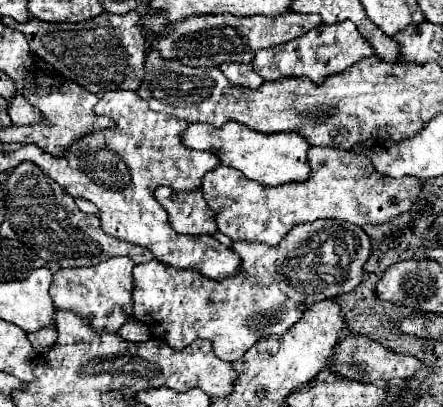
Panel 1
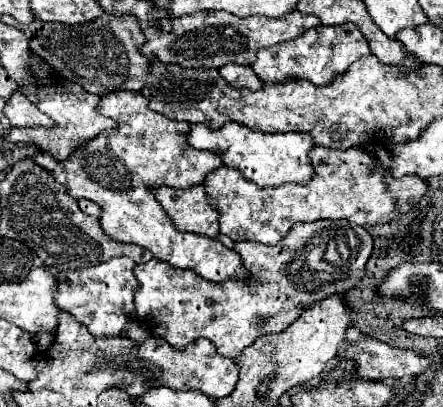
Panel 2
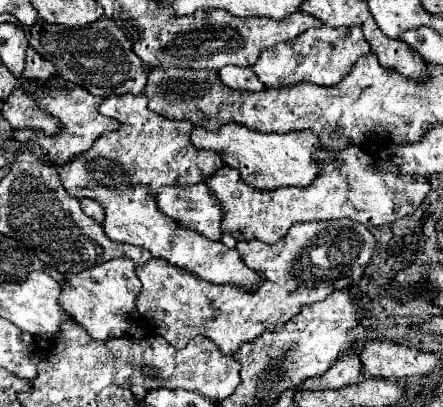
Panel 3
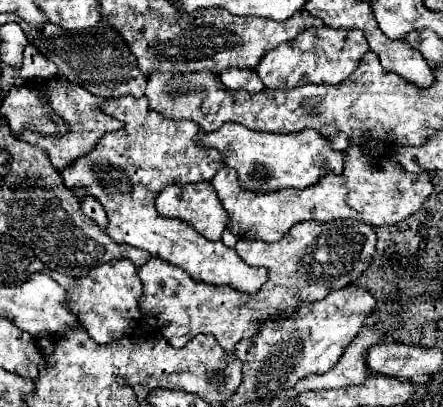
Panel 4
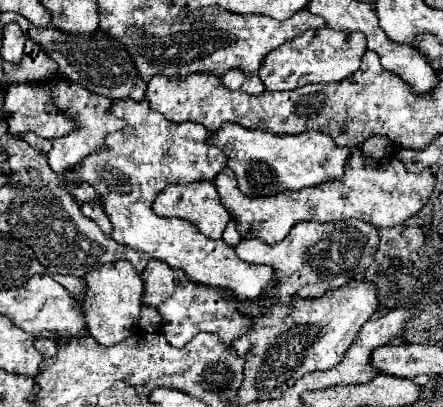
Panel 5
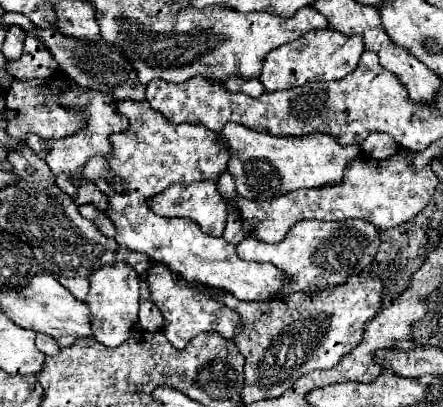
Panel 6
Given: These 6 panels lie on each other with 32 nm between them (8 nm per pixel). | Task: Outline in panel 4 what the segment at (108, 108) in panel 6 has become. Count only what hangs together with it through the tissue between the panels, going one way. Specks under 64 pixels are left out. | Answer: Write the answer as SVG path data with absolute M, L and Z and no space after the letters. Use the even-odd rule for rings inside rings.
M54 76L52 80L42 80L42 82L40 80L30 80L30 82L24 82L24 86L38 90L42 94L44 102L50 104L52 112L56 116L60 116L68 124L68 130L62 136L40 136L36 132L20 132L18 134L20 140L30 142L34 146L40 146L50 156L50 162L52 162L52 166L56 170L62 170L64 166L72 164L76 158L88 154L106 132L114 132L114 130L122 128L120 120L102 114L100 106L104 104L104 98L98 98L98 96L90 94L88 90L80 88L78 84L72 84L72 82L64 80L64 78Z

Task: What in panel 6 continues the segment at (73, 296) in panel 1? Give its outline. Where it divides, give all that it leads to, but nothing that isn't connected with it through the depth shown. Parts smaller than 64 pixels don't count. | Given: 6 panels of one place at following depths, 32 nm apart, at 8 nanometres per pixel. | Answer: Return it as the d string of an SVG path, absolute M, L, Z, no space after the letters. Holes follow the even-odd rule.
M114 262L98 268L88 276L90 292L86 296L86 304L90 308L90 320L92 320L92 334L94 338L108 346L116 348L136 332L140 332L138 324L138 302L140 302L140 276L134 272L134 268L126 262Z

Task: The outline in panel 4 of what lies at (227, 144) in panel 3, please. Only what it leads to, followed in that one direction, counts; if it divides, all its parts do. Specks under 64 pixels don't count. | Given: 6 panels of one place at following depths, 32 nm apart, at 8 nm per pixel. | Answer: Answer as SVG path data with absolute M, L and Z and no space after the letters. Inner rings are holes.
M226 122L220 130L216 132L204 132L202 136L196 138L196 142L200 142L200 146L206 148L216 148L222 156L226 166L234 166L238 172L238 178L242 182L242 186L246 190L252 192L276 192L276 190L284 190L284 188L306 188L316 184L328 170L332 170L334 174L342 172L342 152L336 152L330 148L330 142L324 140L318 132L312 130L304 130L304 132L290 132L290 134L266 134L266 132L256 132L250 128L244 128L240 124L234 122Z

